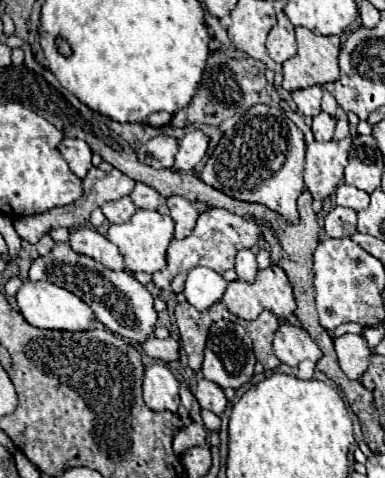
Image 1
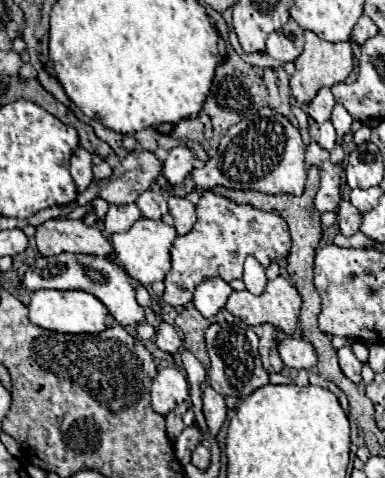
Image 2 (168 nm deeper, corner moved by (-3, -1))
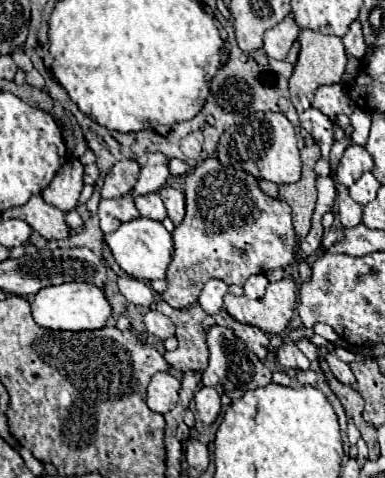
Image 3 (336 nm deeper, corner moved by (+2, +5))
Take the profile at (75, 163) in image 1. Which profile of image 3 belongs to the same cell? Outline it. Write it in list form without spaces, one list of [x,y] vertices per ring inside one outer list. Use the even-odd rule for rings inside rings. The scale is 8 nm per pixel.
[[[73,158],[57,172],[55,180],[43,190],[43,198],[47,204],[63,212],[71,212],[79,202],[81,188],[83,188],[83,164],[77,158]]]

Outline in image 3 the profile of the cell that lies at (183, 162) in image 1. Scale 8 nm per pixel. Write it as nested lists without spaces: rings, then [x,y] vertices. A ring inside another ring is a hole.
[[[149,154],[149,160],[145,166],[141,166],[137,184],[131,188],[131,196],[141,196],[141,194],[151,194],[159,192],[169,178],[169,168],[167,168],[167,158],[163,154]]]

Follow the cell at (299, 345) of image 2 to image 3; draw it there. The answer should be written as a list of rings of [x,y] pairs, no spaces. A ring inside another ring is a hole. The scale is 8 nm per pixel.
[[[287,342],[287,344],[279,346],[279,350],[277,350],[277,362],[283,368],[293,368],[293,370],[307,370],[311,366],[307,356],[293,342]]]

